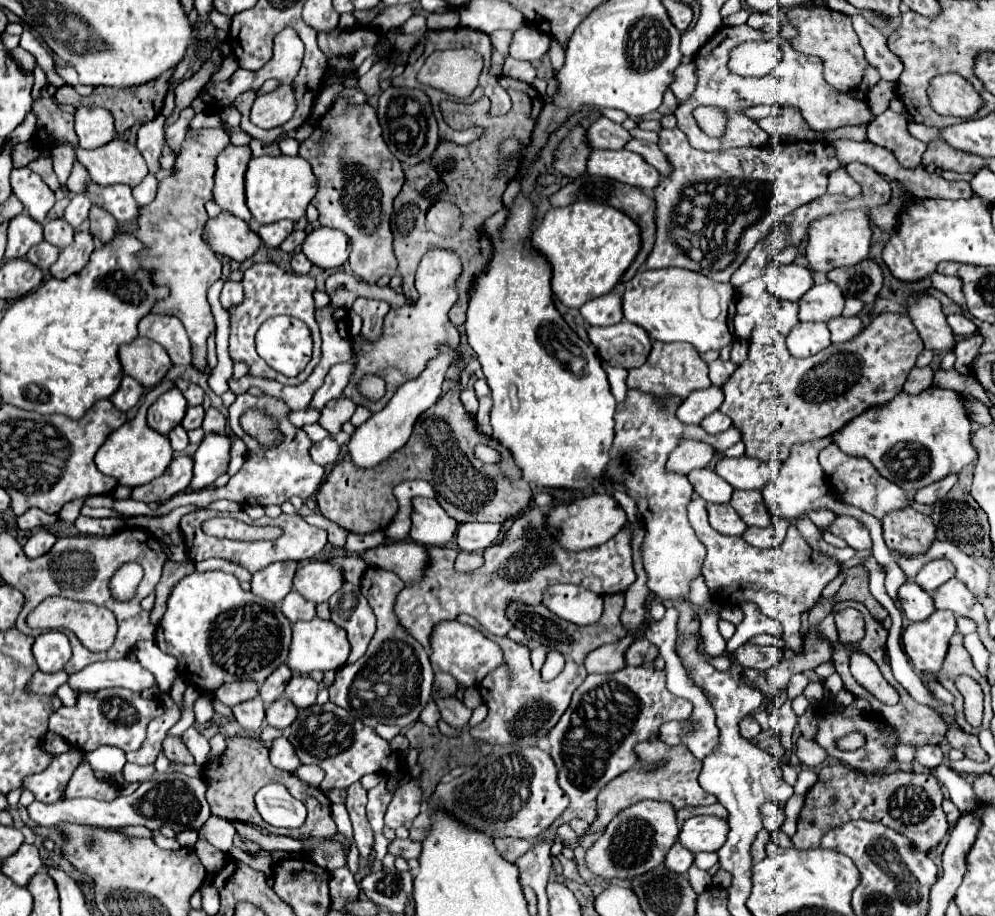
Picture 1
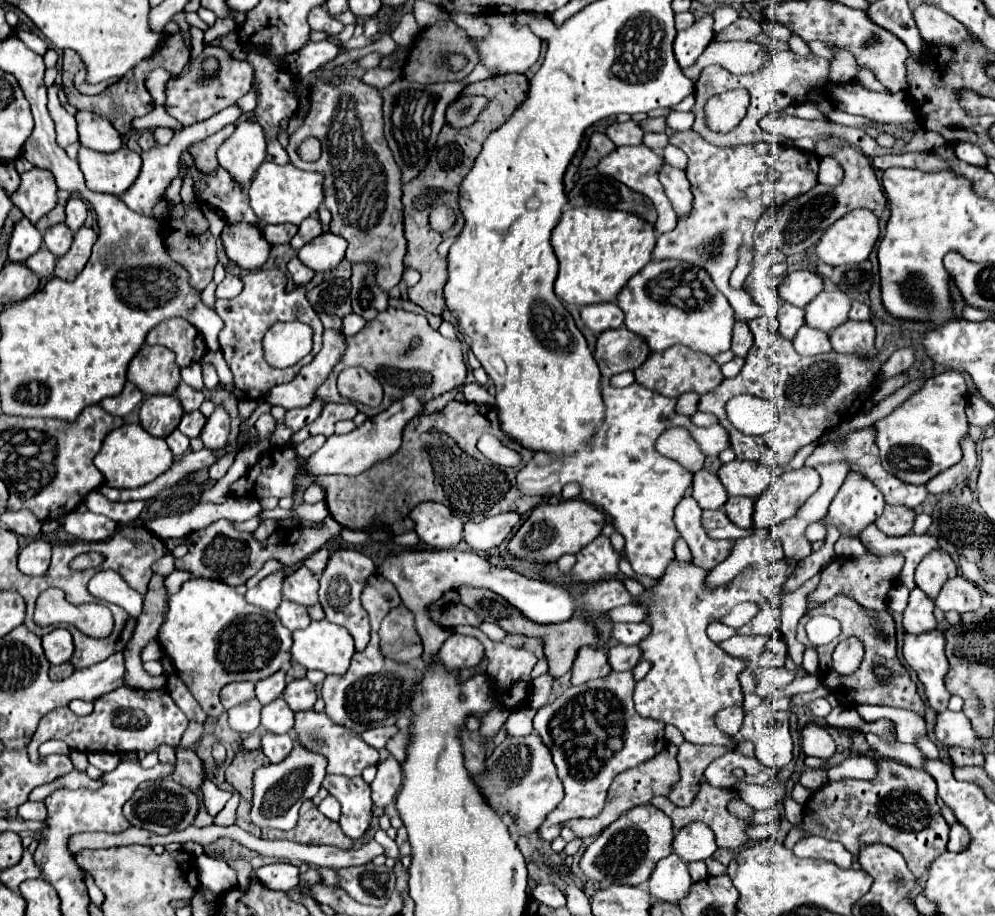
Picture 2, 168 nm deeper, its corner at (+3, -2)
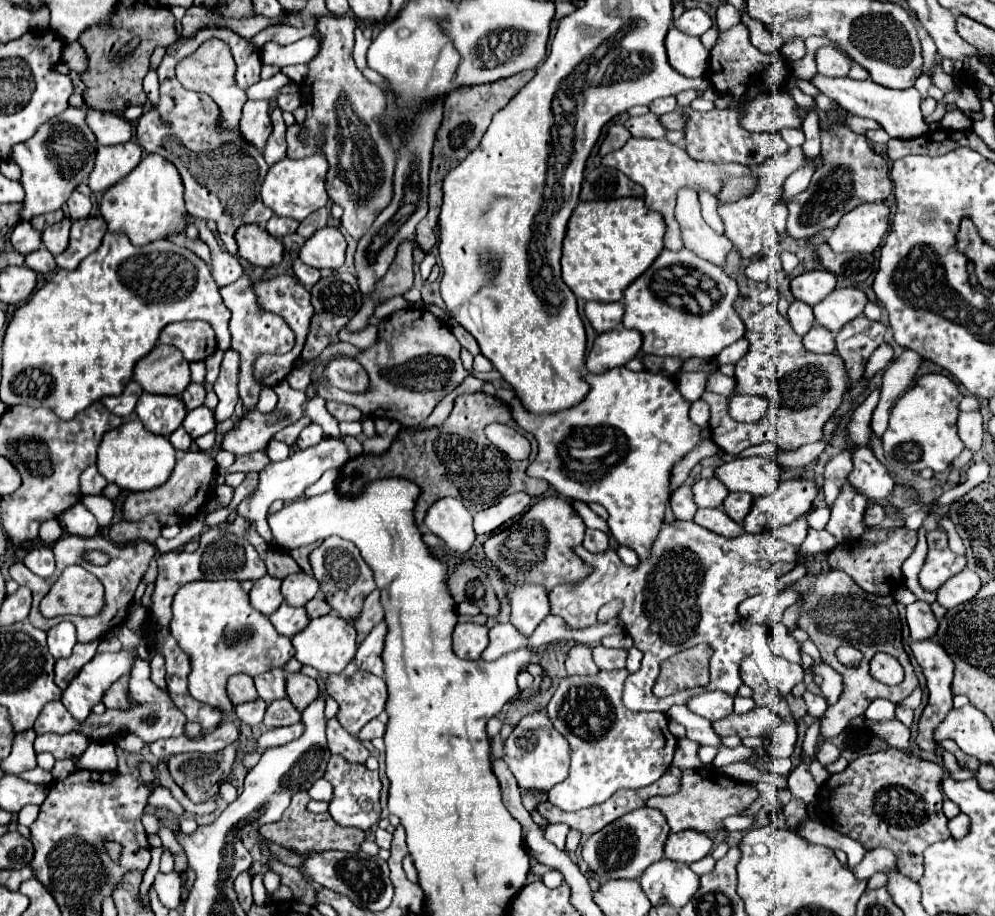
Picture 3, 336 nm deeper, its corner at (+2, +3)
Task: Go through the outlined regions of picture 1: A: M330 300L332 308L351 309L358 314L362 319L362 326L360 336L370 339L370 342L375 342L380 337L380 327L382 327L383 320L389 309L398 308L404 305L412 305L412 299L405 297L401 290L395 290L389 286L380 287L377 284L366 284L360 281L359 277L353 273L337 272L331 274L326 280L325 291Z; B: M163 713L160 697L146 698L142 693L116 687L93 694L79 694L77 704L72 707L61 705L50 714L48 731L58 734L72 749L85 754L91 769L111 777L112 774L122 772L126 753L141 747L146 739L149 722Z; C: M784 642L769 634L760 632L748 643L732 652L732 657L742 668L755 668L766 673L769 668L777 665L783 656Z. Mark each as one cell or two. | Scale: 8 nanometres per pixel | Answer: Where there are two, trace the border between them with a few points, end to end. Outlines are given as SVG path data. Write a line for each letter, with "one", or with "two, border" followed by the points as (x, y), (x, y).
A: two, border (352, 307), (352, 304), (361, 296), (385, 300), (390, 308)
B: two, border (126, 752), (119, 747), (103, 744), (85, 754)
C: two, border (748, 643), (755, 645), (777, 645), (782, 649)

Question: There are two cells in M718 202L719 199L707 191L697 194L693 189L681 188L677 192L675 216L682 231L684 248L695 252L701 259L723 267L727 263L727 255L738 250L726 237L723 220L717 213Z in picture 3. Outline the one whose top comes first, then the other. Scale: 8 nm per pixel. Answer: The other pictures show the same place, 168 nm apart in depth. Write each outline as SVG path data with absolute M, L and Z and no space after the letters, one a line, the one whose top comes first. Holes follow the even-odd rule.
M681 188L677 192L675 216L682 231L684 248L723 267L727 263L727 255L732 251L738 252L737 246L726 234L721 235L711 229L701 210L698 194L693 189Z
M707 191L698 194L698 199L701 205L701 214L705 219L706 223L714 229L716 233L721 235L725 234L725 226L723 225L723 220L719 217L717 213L717 204L719 199L715 195L708 193Z

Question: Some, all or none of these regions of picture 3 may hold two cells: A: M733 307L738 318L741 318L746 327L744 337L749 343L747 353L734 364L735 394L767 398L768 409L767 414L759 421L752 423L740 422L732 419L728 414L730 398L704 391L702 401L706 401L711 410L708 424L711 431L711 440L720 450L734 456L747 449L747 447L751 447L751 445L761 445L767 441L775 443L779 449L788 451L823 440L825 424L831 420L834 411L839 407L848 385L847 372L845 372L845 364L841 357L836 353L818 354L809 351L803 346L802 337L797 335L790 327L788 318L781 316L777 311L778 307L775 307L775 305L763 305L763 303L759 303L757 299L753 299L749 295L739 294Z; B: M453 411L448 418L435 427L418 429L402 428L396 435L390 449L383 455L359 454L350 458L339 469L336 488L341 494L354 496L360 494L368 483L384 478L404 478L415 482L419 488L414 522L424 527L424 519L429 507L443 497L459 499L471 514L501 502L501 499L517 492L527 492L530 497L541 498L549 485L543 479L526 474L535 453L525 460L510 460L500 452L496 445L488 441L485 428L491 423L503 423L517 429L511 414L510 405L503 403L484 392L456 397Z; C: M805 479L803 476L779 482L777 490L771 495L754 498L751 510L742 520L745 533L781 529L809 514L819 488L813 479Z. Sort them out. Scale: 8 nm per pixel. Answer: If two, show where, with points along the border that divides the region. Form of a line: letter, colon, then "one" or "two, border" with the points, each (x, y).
A: one
B: one
C: one

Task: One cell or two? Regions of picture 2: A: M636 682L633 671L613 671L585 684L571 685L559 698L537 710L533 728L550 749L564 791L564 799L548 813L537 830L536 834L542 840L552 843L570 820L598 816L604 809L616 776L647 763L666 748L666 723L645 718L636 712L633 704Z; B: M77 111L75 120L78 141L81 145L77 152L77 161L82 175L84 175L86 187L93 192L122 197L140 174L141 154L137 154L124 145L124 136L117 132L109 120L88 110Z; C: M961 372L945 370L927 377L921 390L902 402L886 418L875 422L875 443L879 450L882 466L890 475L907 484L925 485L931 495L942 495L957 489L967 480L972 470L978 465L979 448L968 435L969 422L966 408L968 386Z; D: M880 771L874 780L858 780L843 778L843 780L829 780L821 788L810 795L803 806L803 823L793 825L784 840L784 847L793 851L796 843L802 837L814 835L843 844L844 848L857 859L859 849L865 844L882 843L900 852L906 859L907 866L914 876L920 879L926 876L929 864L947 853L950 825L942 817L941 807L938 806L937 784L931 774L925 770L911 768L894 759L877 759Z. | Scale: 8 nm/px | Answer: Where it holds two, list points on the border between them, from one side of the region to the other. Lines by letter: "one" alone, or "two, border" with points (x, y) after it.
A: one
B: two, border (123, 145), (110, 152), (97, 151), (84, 145), (81, 146)
C: two, border (967, 434), (960, 442), (962, 454), (959, 460), (934, 475), (924, 484)
D: one

